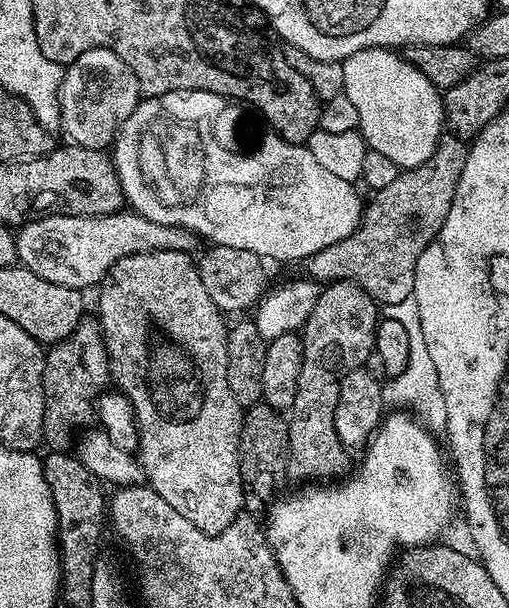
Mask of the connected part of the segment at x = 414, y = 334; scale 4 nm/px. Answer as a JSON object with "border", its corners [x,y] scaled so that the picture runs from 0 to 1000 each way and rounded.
{"border":[[[802,487],[792,490],[792,497],[770,502],[768,523],[776,530],[792,530],[792,538],[800,543],[802,587],[792,615],[758,623],[749,633],[749,646],[758,666],[817,681],[827,696],[853,714],[872,712],[878,674],[870,641],[862,635],[862,609],[855,609],[855,595],[847,590],[847,581],[839,576],[839,563],[831,556],[831,536],[823,530],[823,503],[815,488]]]}

